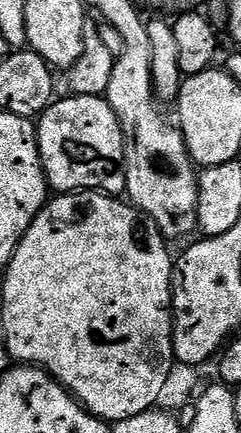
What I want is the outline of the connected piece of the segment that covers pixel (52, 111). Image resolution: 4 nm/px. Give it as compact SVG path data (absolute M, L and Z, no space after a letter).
M70 94L68 98L58 98L50 103L35 123L37 144L41 150L41 164L45 166L45 177L50 188L57 193L100 191L114 197L124 196L126 194L125 142L121 126L111 109L109 100L100 95Z

